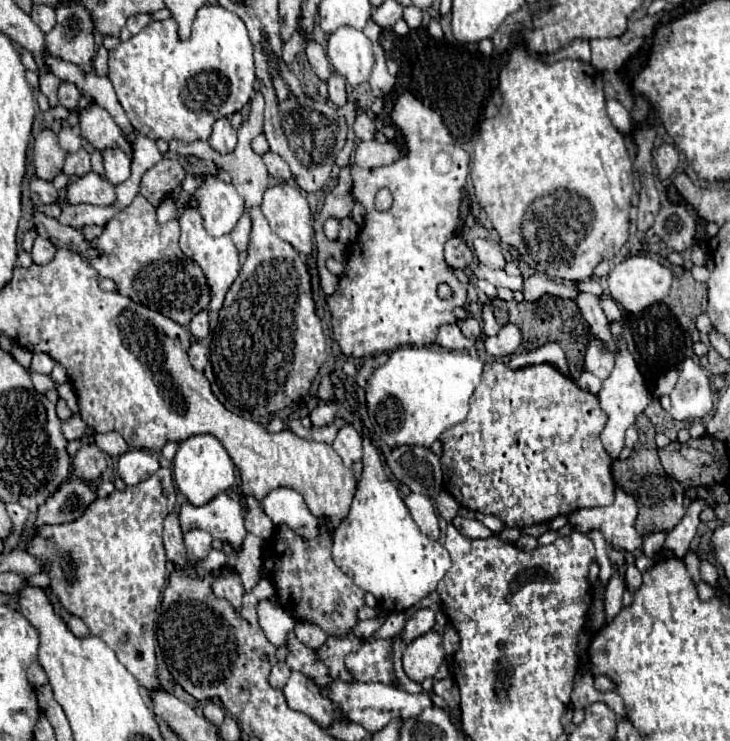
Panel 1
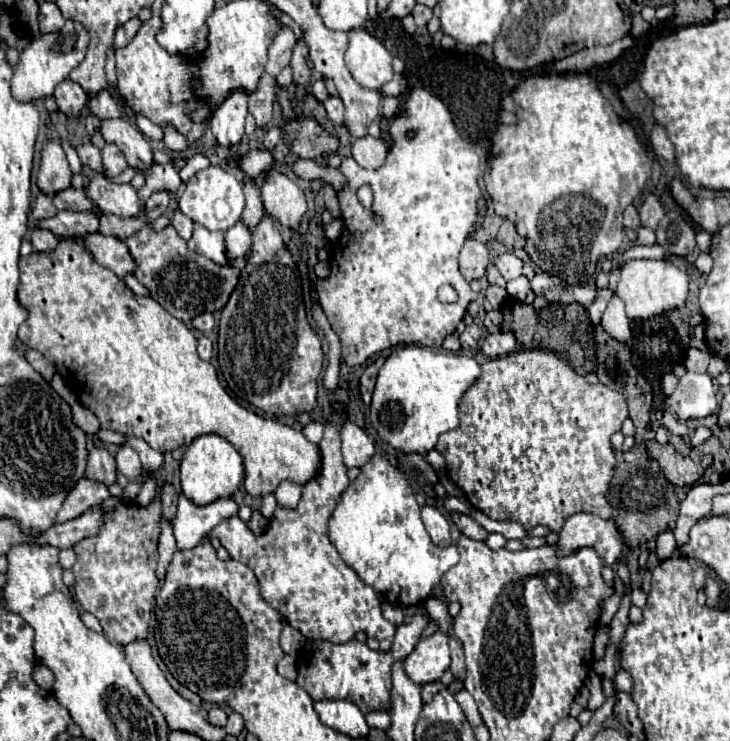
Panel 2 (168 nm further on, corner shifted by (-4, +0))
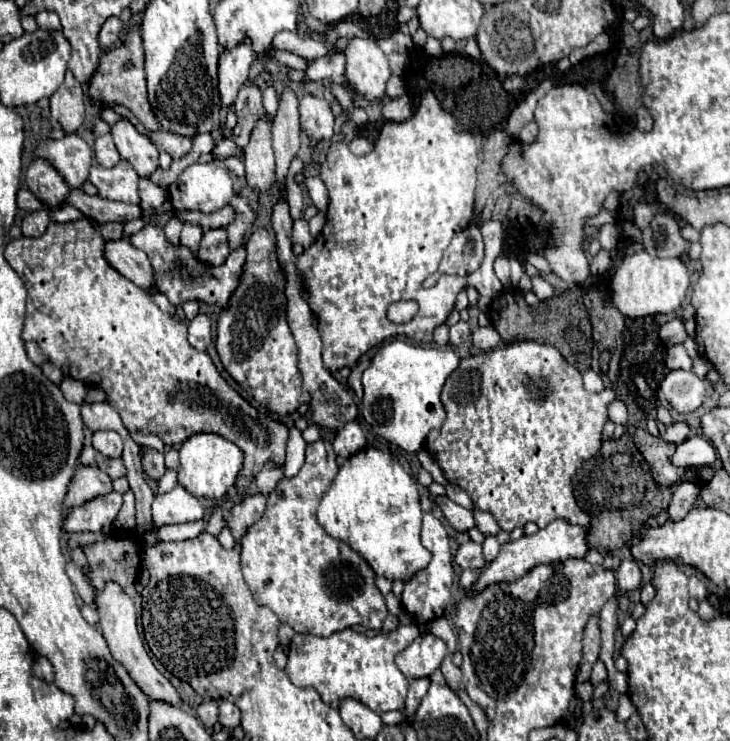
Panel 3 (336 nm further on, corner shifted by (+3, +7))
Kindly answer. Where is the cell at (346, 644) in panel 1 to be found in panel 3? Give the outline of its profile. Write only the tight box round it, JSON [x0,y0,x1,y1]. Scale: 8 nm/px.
[285,625,419,713]

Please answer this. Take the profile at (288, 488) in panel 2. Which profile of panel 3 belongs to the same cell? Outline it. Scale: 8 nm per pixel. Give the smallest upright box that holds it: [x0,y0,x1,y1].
[285,427,305,477]

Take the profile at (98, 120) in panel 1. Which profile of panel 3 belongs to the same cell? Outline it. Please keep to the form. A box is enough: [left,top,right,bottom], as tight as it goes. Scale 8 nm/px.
[111,121,159,177]

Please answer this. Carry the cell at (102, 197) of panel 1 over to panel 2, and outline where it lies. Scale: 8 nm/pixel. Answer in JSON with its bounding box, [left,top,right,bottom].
[86,174,140,218]

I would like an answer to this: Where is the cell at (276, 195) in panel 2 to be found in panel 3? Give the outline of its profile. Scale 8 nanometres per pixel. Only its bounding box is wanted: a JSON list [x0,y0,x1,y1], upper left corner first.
[243,117,275,191]

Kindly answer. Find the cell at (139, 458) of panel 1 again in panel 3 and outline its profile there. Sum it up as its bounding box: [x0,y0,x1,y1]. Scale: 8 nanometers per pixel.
[93,431,123,457]

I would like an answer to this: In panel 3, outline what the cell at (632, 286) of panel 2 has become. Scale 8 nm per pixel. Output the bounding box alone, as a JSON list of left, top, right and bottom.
[611,251,689,317]

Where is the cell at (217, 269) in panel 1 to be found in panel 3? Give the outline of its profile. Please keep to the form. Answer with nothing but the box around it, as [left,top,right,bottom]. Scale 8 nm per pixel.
[181,223,203,253]

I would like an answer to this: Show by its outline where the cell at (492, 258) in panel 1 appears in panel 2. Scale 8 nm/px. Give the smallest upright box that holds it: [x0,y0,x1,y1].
[494,252,522,280]

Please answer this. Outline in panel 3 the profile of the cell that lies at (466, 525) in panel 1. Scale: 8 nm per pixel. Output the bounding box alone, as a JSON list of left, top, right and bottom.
[435,495,475,531]

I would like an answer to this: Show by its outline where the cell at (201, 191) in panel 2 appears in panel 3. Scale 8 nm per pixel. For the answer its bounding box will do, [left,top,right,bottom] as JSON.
[169,163,233,211]

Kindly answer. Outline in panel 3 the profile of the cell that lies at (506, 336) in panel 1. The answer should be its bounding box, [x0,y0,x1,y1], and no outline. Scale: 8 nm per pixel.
[473,327,501,351]

